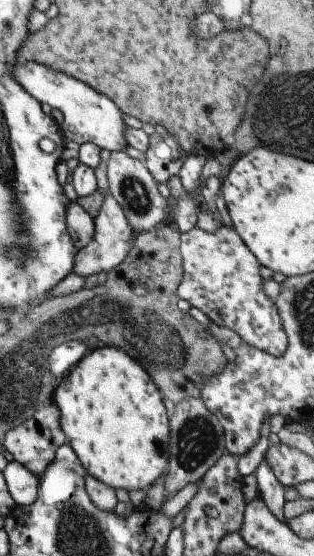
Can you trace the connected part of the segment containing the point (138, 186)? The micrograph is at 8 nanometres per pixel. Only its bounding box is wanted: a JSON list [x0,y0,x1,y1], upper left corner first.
[105,151,201,233]

